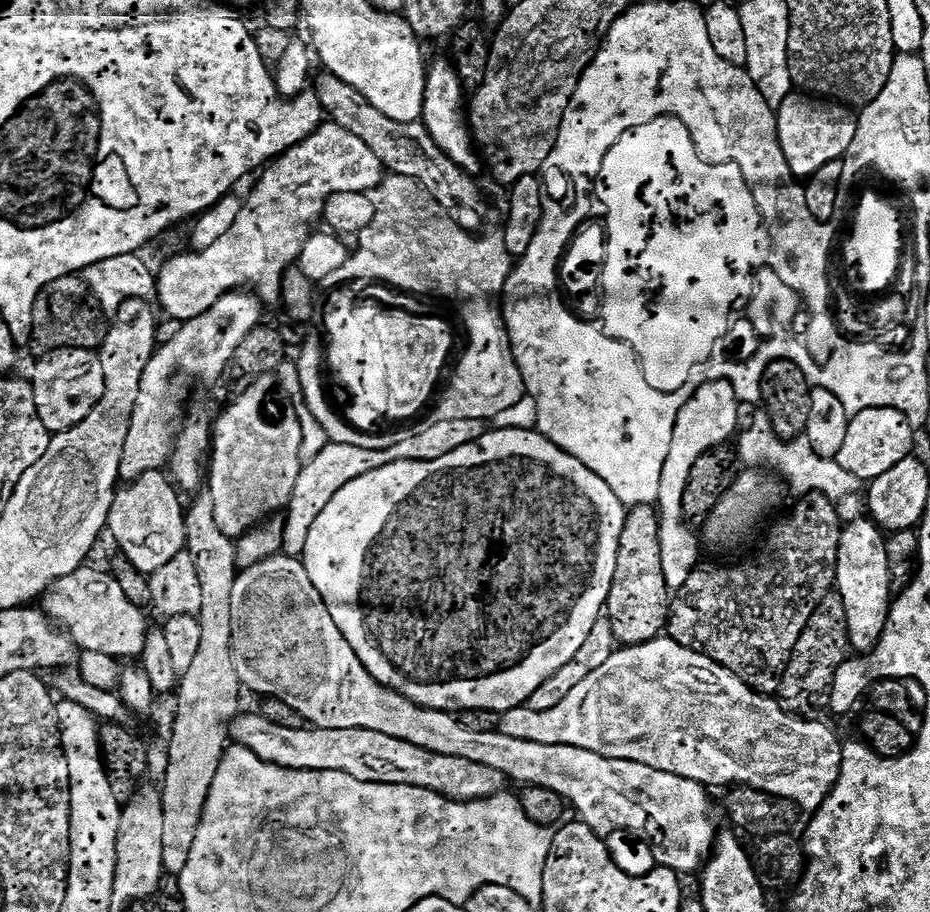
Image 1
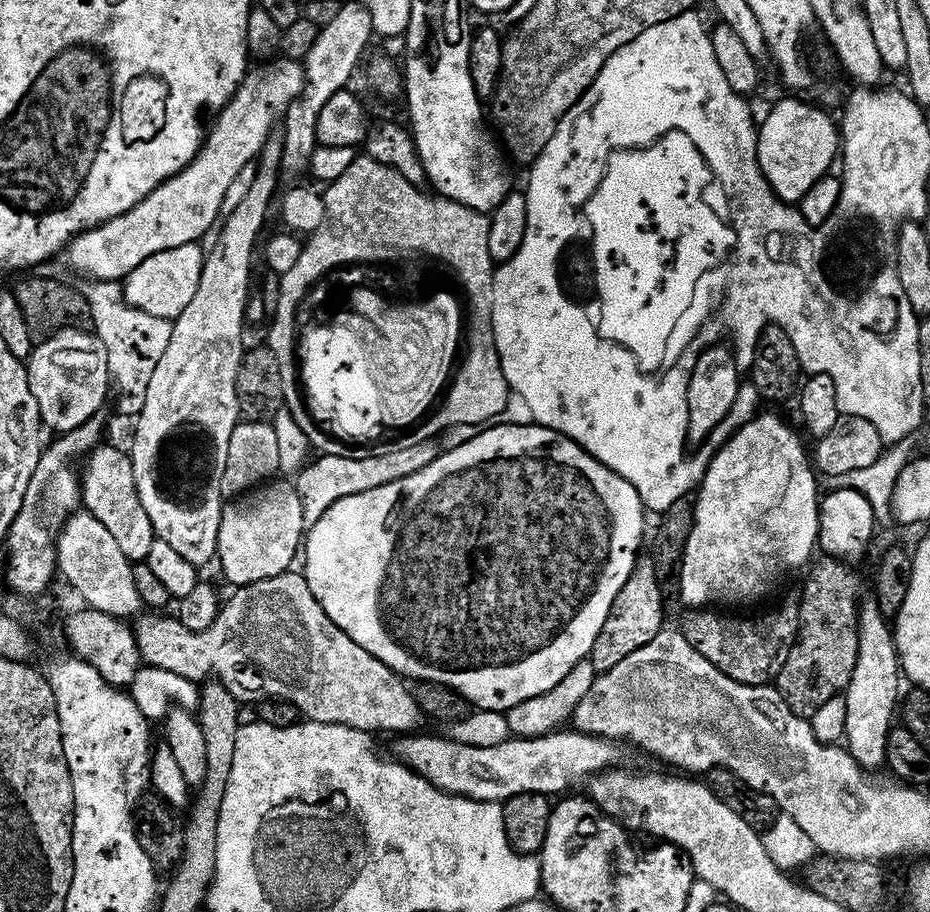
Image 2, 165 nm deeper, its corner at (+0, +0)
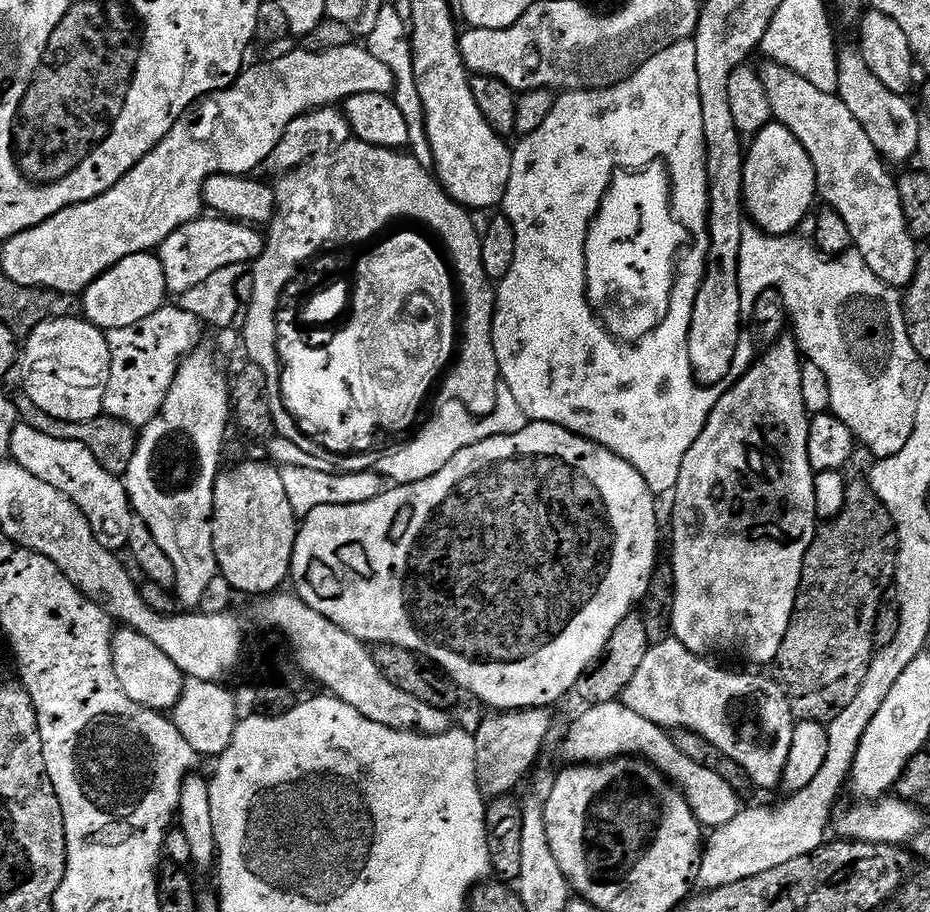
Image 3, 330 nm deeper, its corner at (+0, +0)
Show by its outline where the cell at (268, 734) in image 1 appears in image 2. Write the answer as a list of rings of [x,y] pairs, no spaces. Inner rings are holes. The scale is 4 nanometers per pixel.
[[[557,730],[552,733],[551,736],[540,736],[536,740],[522,740],[519,738],[510,738],[504,744],[499,744],[498,746],[486,746],[485,748],[479,748],[478,746],[466,746],[465,744],[459,744],[456,740],[451,738],[445,738],[442,740],[434,736],[420,736],[421,734],[408,734],[403,738],[397,739],[400,740],[396,744],[396,756],[395,759],[399,763],[403,764],[404,767],[412,769],[422,778],[426,778],[430,781],[435,788],[442,790],[443,792],[449,792],[451,796],[461,796],[467,800],[477,800],[478,802],[486,802],[487,804],[499,804],[503,805],[504,801],[514,798],[518,794],[542,794],[549,798],[559,797],[561,794],[559,792],[564,792],[567,790],[571,784],[580,784],[583,782],[591,781],[592,777],[599,776],[602,772],[607,772],[609,770],[615,769],[616,764],[620,760],[620,752],[615,743],[610,740],[602,740],[598,736],[585,736],[582,732],[577,732],[575,730]]]

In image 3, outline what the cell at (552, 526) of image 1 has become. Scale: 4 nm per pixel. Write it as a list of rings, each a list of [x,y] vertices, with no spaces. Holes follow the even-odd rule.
[[[539,422],[525,423],[525,428],[520,428],[517,432],[512,432],[509,436],[494,434],[490,438],[480,440],[476,444],[466,446],[459,450],[454,458],[450,458],[442,470],[438,470],[433,477],[423,478],[413,484],[397,484],[381,492],[372,501],[358,502],[356,505],[324,505],[318,506],[303,517],[296,534],[296,545],[292,555],[292,571],[290,573],[291,583],[296,583],[294,592],[309,604],[318,614],[324,615],[332,623],[336,623],[344,631],[348,631],[354,638],[361,640],[368,646],[378,644],[393,644],[402,646],[411,652],[419,652],[421,656],[427,658],[435,667],[443,670],[465,693],[477,696],[484,704],[489,704],[492,710],[519,710],[522,708],[548,708],[556,704],[569,691],[575,689],[576,684],[583,678],[584,672],[599,659],[604,653],[604,647],[610,642],[611,635],[617,629],[627,615],[634,612],[634,609],[643,601],[648,594],[648,579],[651,578],[655,570],[658,557],[656,551],[660,548],[660,524],[656,521],[656,500],[657,497],[648,488],[648,484],[642,478],[642,474],[633,468],[629,460],[623,460],[621,456],[615,456],[609,448],[602,447],[592,440],[587,440],[585,436],[575,436],[570,430],[566,430],[557,424],[541,424]]]

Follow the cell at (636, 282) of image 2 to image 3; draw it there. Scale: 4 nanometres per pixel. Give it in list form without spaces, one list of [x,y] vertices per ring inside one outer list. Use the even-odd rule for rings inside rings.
[[[652,168],[652,172],[640,172],[640,176],[620,176],[620,180],[616,180],[616,184],[612,187],[611,196],[608,196],[603,212],[598,213],[596,228],[592,228],[592,240],[588,240],[588,267],[592,298],[596,300],[596,303],[606,303],[608,308],[612,308],[612,316],[616,316],[616,320],[612,320],[612,328],[616,328],[620,336],[632,336],[632,342],[637,340],[637,337],[642,337],[643,332],[647,332],[652,324],[656,324],[656,316],[660,316],[660,312],[668,312],[668,284],[672,284],[672,252],[676,252],[676,248],[680,248],[680,240],[684,240],[684,232],[680,232],[680,224],[672,224],[673,216],[668,216],[667,194],[670,190],[664,173],[660,172],[660,168]]]

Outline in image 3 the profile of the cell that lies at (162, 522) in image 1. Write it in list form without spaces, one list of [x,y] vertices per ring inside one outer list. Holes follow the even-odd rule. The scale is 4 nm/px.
[[[17,423],[12,435],[11,459],[15,460],[34,478],[42,478],[47,484],[60,482],[63,476],[80,476],[80,484],[59,485],[60,492],[66,494],[82,510],[82,514],[90,522],[92,532],[104,548],[113,550],[127,549],[131,538],[131,528],[134,523],[134,511],[128,500],[125,481],[119,475],[100,464],[94,453],[82,442],[63,441],[50,438],[39,430],[31,429],[24,423]]]

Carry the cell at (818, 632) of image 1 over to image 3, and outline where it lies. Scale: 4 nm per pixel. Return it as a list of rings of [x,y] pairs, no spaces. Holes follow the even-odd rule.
[[[852,480],[841,512],[817,527],[816,537],[806,550],[790,626],[774,661],[775,667],[780,667],[787,707],[797,721],[813,720],[827,726],[857,698],[877,651],[876,619],[885,599],[884,591],[893,587],[898,554],[895,522],[886,506],[868,482]]]

